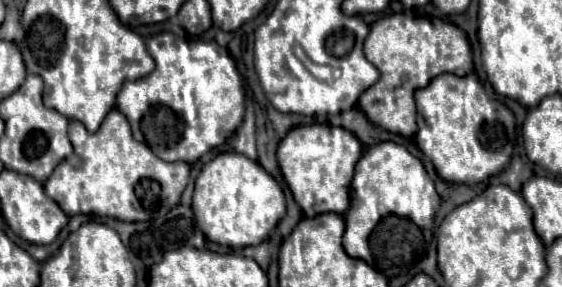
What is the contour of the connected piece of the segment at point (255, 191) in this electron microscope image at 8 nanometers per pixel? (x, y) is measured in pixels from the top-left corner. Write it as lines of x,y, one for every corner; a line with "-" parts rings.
220,153
206,163
196,179
192,211
202,233
220,245
242,249
260,245
286,215
280,185
252,159
238,153

